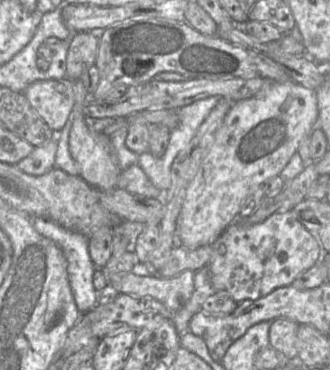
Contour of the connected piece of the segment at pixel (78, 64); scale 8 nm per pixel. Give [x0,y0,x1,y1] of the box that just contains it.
[66,32,99,80]

